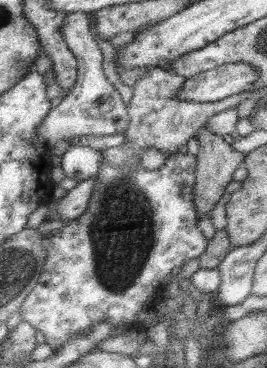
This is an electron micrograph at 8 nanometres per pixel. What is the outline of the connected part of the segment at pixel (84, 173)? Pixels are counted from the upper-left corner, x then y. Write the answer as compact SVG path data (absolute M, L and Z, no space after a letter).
M76 143L63 153L60 167L66 178L83 182L97 175L102 158L101 152Z

